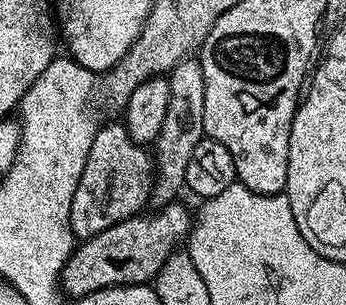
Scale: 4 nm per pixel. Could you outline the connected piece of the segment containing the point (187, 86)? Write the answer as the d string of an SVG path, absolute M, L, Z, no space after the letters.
M196 56L185 57L167 74L171 95L167 102L167 116L163 118L163 127L159 131L155 148L151 156L155 166L153 170L153 186L149 192L148 204L154 210L165 205L174 204L177 197L185 189L187 162L191 159L191 151L195 151L195 143L205 136L203 127L203 67Z

